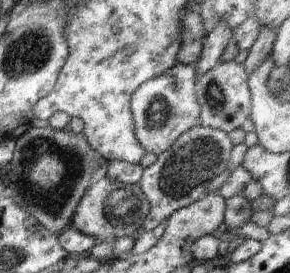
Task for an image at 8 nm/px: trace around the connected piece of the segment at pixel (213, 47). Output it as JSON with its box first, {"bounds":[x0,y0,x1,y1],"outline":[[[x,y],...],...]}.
{"bounds":[196,21,233,79],"outline":[[[219,21],[217,26],[204,38],[196,65],[197,79],[211,72],[214,66],[221,64],[221,54],[232,35],[233,32],[227,23]]]}

